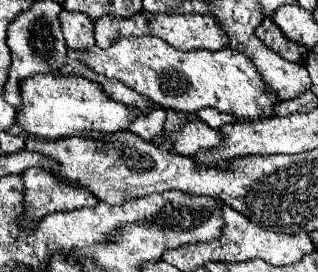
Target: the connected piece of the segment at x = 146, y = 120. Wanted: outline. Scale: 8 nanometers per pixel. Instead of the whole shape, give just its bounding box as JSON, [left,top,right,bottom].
[128,109,164,141]

